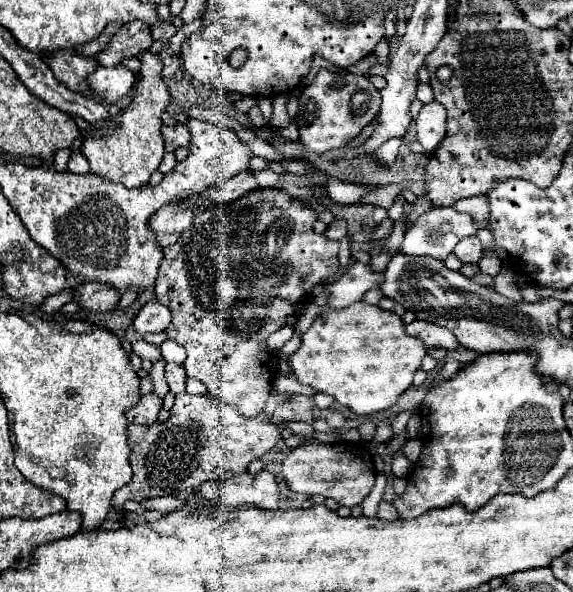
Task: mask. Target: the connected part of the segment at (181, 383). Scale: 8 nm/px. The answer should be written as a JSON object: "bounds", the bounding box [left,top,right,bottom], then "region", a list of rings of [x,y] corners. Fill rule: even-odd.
{"bounds":[165,364,185,396],"region":[[[167,364],[165,366],[165,378],[167,378],[167,384],[175,396],[185,392],[185,368],[183,366]]]}

